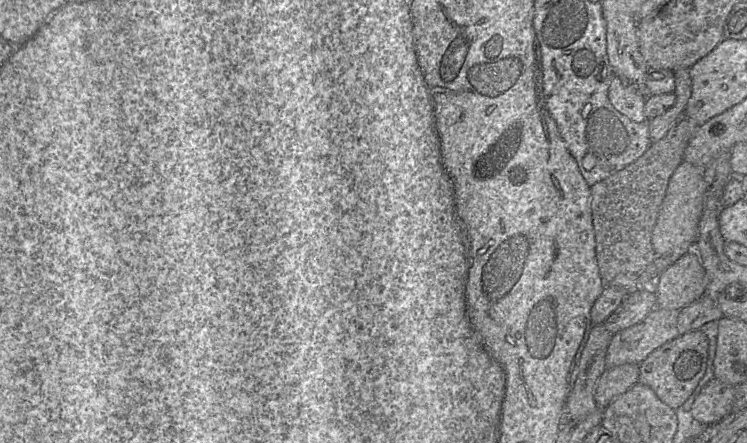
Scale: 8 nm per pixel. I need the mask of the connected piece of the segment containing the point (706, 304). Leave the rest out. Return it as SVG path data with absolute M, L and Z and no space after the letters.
M704 294L700 299L679 311L677 328L681 335L700 330L703 325L718 321L722 317L723 314L715 302Z

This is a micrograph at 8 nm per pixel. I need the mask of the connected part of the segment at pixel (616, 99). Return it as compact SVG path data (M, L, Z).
M614 75L608 89L611 105L620 114L634 122L644 122L644 105L646 98L640 93L636 84Z

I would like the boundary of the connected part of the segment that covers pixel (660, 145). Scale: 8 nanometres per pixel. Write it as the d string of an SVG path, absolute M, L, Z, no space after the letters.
M682 114L667 134L651 143L634 163L590 187L596 261L605 286L610 285L618 275L638 275L654 261L656 254L651 237L658 211L669 179L683 161L685 149L696 127Z

